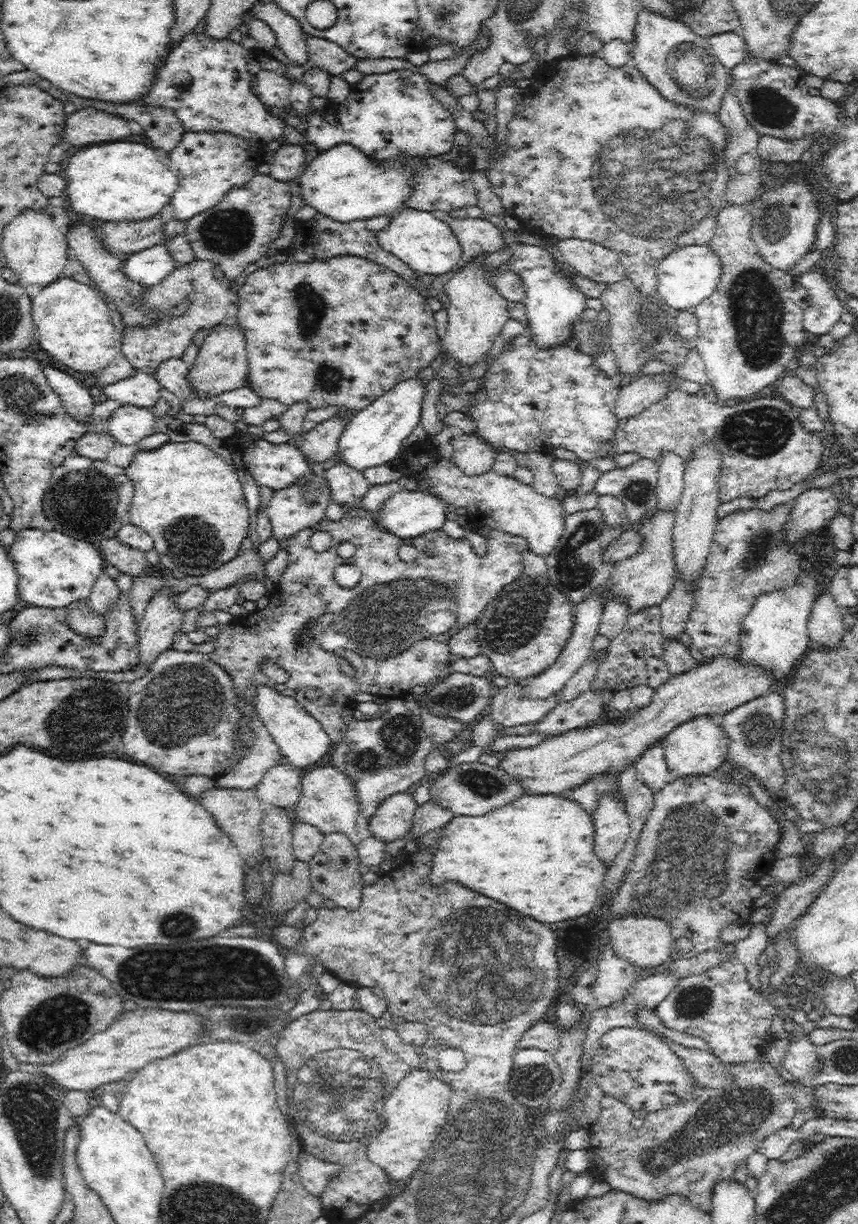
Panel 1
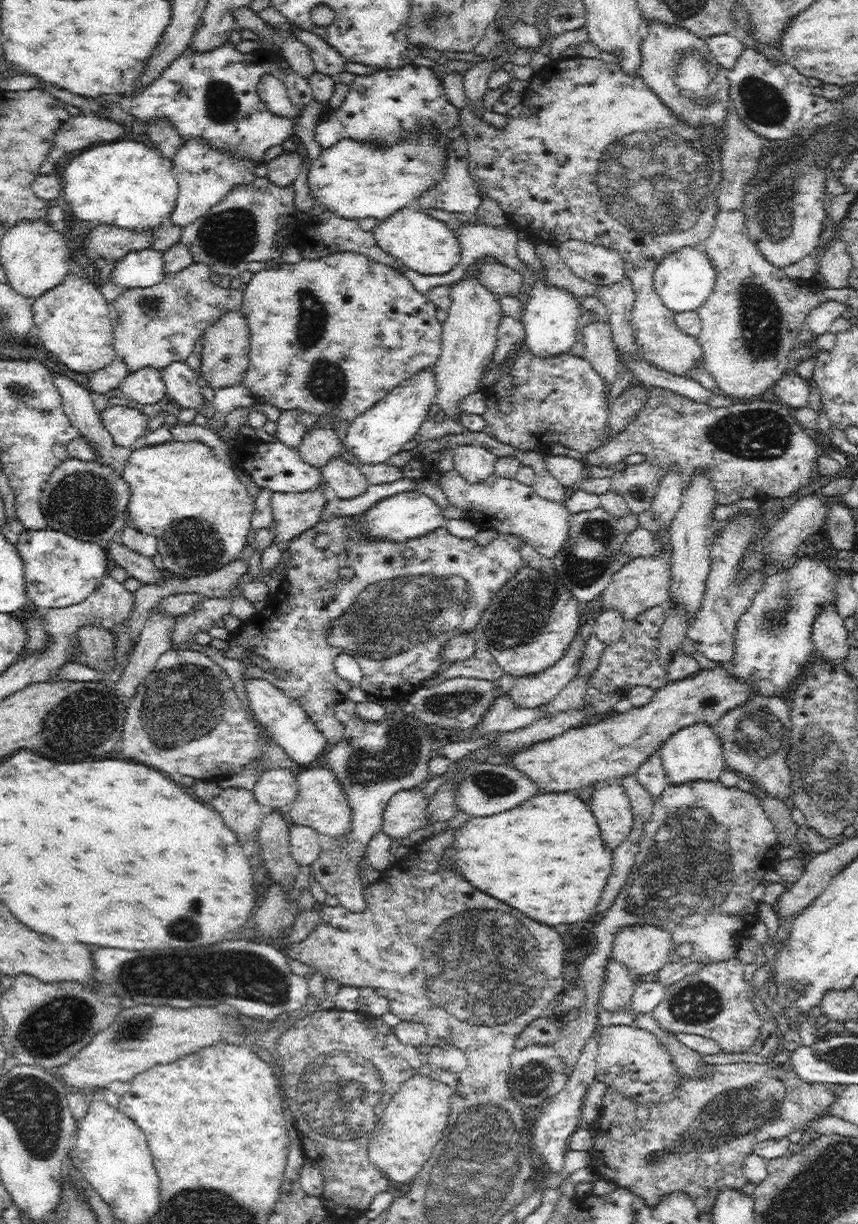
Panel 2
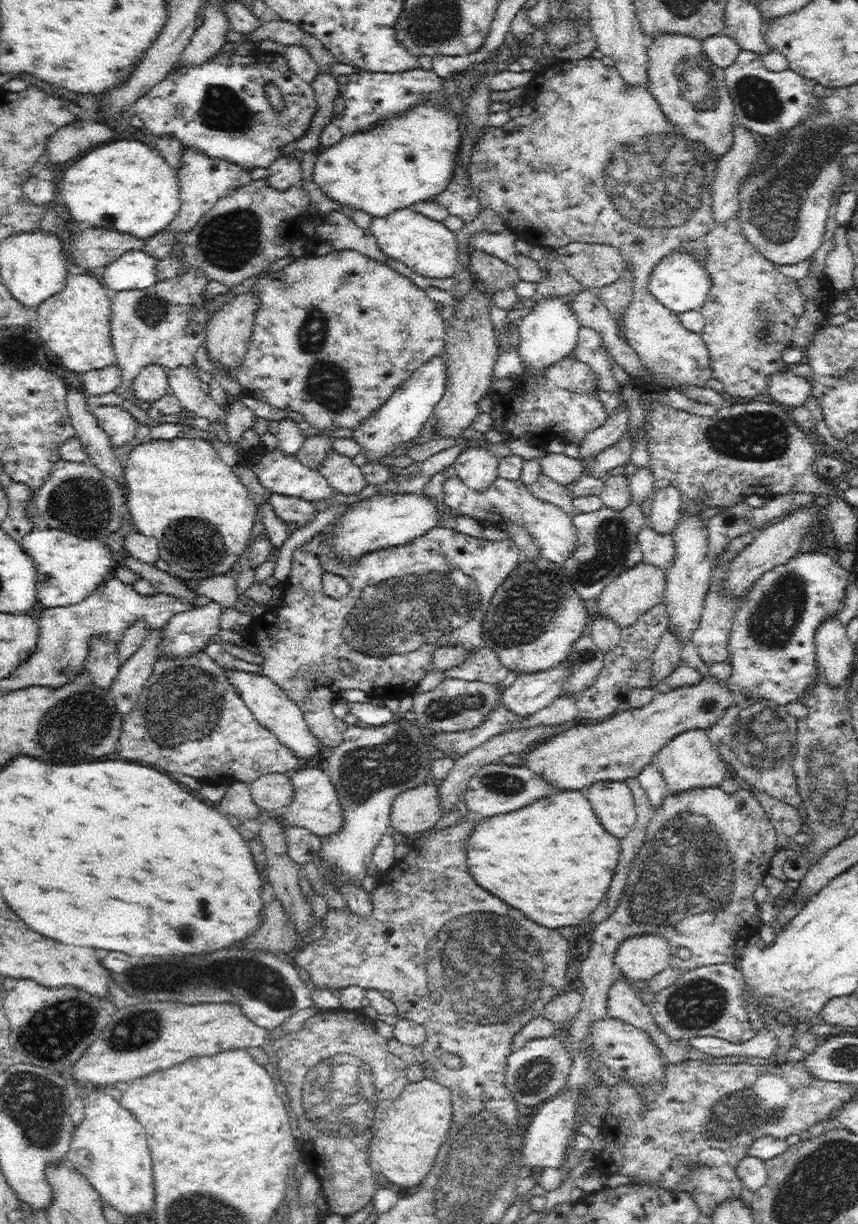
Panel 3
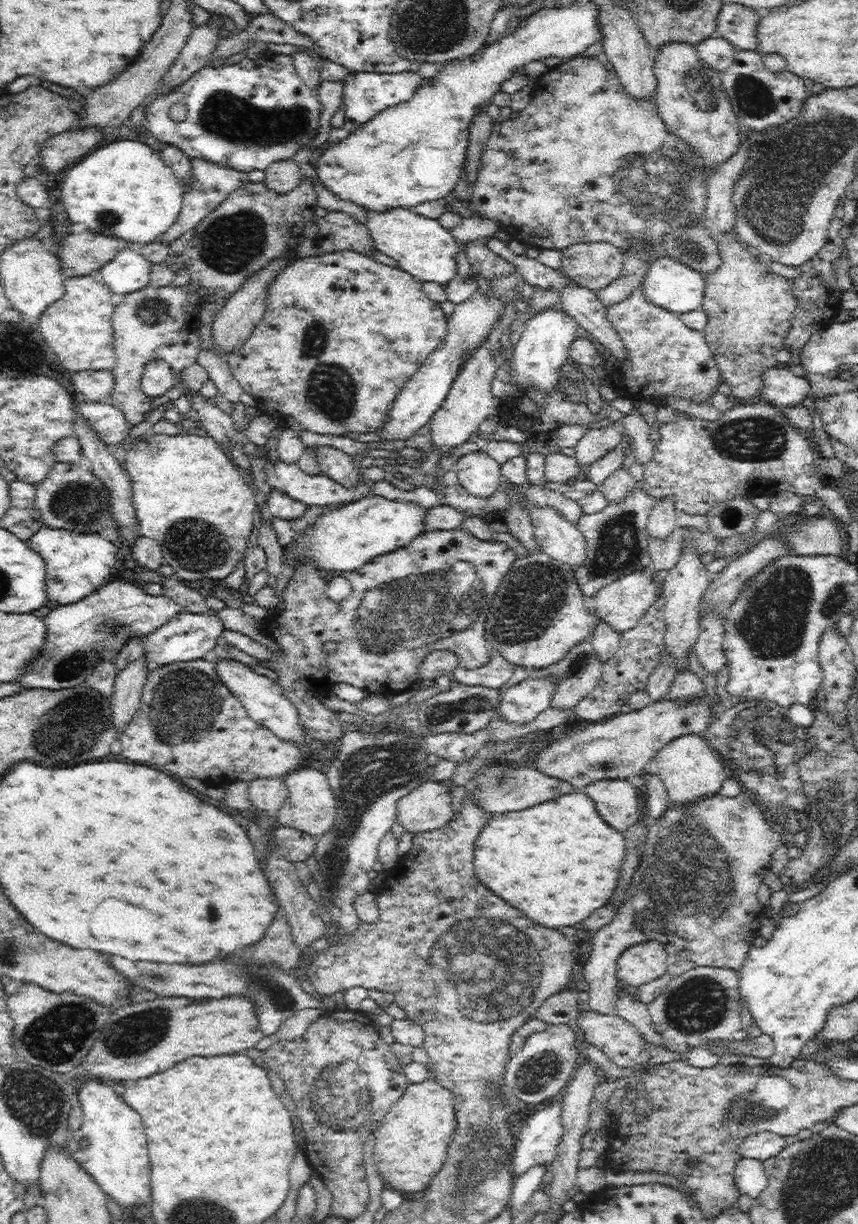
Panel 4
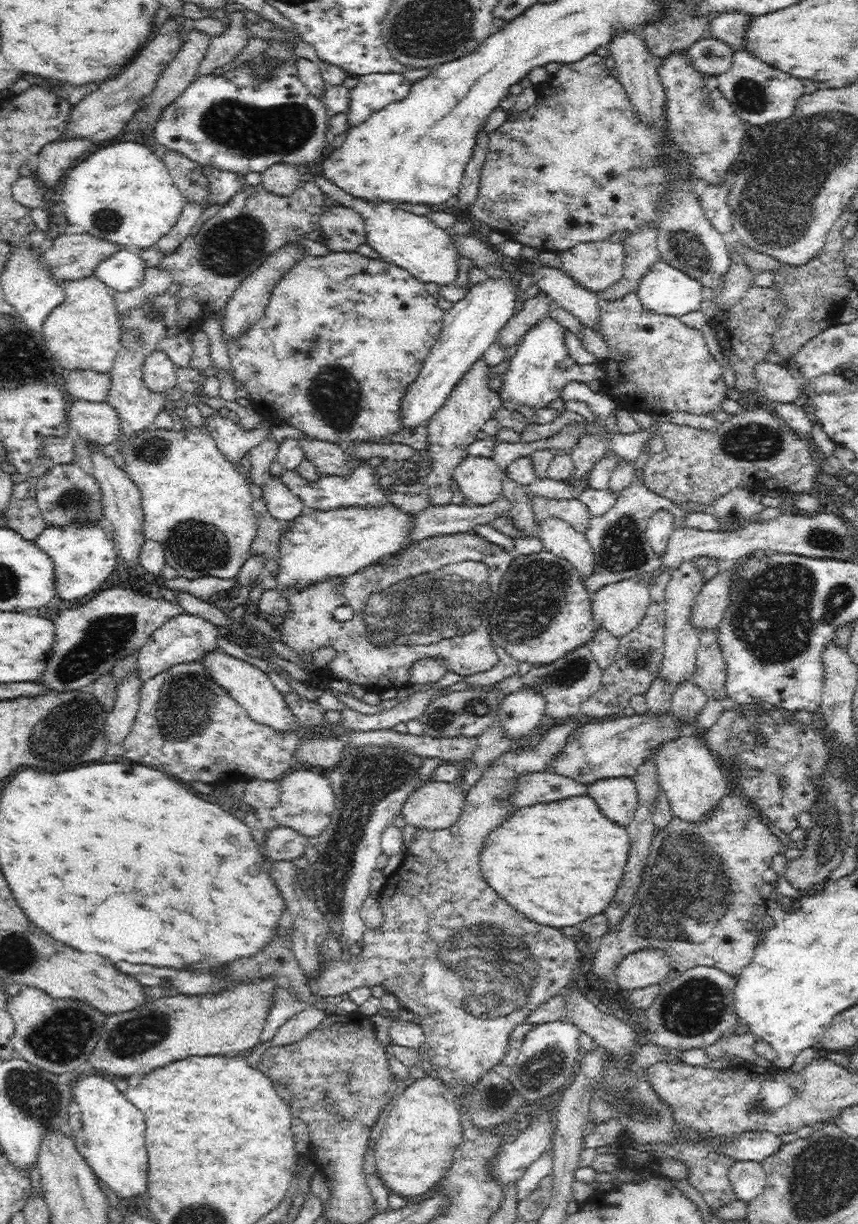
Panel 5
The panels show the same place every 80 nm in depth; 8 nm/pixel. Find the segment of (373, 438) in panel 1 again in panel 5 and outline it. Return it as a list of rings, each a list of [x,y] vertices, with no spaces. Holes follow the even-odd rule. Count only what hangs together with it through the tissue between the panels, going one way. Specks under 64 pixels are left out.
[[[488,278],[486,282],[472,285],[470,292],[445,311],[441,336],[430,350],[414,382],[406,388],[399,405],[402,405],[404,428],[416,428],[427,422],[446,402],[451,390],[468,370],[471,364],[490,348],[500,330],[516,312],[516,302],[523,300],[517,296],[519,281],[516,278]]]

